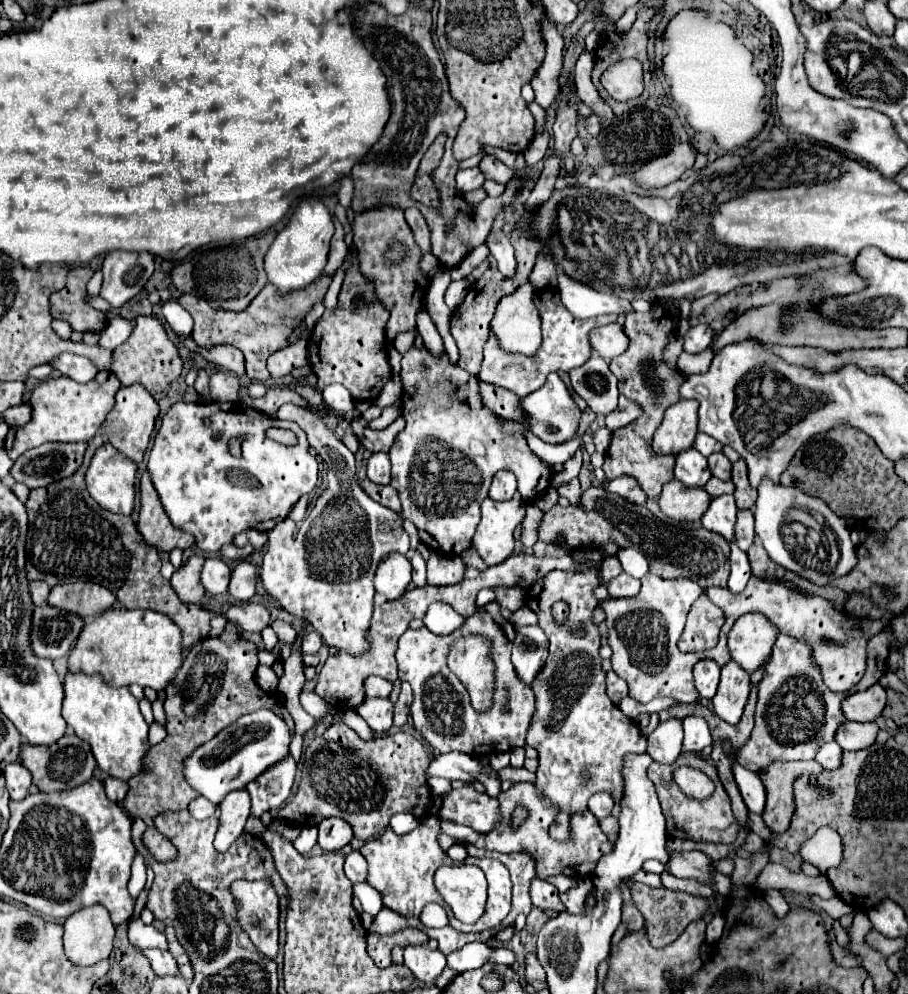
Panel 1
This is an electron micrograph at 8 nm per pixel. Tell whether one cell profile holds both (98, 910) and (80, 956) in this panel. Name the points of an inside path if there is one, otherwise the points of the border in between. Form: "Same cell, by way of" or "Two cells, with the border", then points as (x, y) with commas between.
Same cell, by way of (85, 930)

